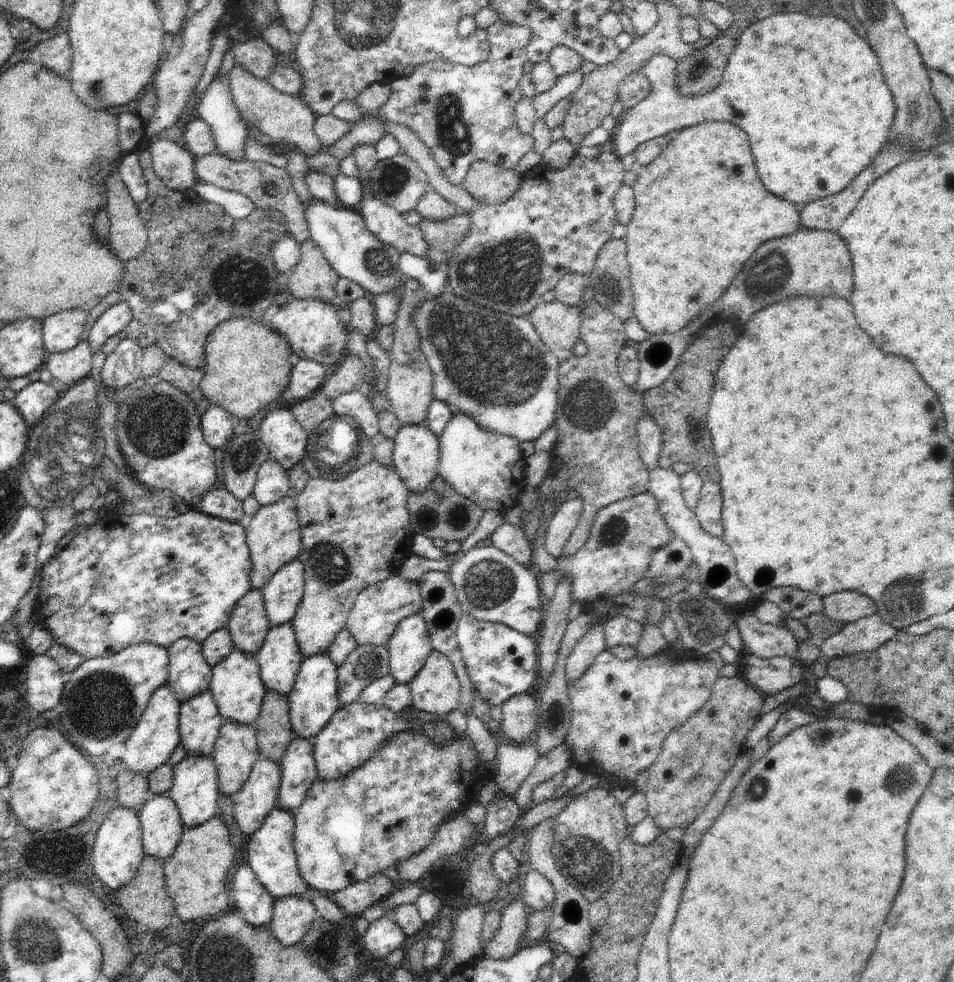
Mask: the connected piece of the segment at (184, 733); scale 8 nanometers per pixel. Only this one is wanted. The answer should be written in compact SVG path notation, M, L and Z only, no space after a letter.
M206 690L181 703L179 715L180 744L187 756L212 757L220 727L225 723L212 692Z

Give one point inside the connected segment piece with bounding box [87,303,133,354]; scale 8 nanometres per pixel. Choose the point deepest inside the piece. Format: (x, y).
(116, 318)

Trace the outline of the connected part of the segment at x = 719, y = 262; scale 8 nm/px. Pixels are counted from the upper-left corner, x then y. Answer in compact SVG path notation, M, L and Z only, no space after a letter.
M704 121L696 126L683 128L675 136L671 137L667 147L650 164L638 169L636 184L632 187L635 194L635 209L632 220L627 224L626 246L627 261L630 269L631 291L633 296L633 316L638 319L642 328L650 335L664 333L676 334L684 330L690 322L696 320L711 304L714 304L728 290L730 284L744 263L756 252L760 246L782 236L790 236L796 232L800 224L799 208L782 200L778 196L770 194L764 184L758 178L758 172L754 157L748 142L748 135L735 124L722 121Z

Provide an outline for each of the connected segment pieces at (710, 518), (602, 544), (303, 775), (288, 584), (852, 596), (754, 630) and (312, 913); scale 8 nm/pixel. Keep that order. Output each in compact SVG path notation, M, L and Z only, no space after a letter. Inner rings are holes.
M711 480L705 482L694 514L696 514L696 518L700 521L700 526L708 534L712 534L716 538L722 538L724 530L722 507L722 490L720 490L720 484Z
M650 491L609 504L596 514L588 540L572 556L560 556L557 559L557 579L572 580L570 604L586 604L586 610L589 610L597 623L604 624L616 616L626 616L640 624L660 628L662 617L667 612L664 599L656 597L650 598L648 602L639 599L632 601L632 590L648 572L652 554L658 548L664 548L675 537L674 530L666 524L658 505ZM618 596L625 596L624 602L634 603L617 604L614 600Z
M293 737L282 760L277 807L294 814L316 782L318 773L313 740Z
M297 558L285 564L262 589L268 624L274 628L294 620L305 586L304 564Z
M856 591L837 592L823 598L823 613L836 622L848 624L872 616L877 606L872 598Z
M754 615L742 616L735 624L740 630L745 654L756 654L758 658L798 657L799 642L788 627L762 624Z
M285 896L274 901L272 924L269 928L284 948L300 944L317 919L315 906L301 896Z

